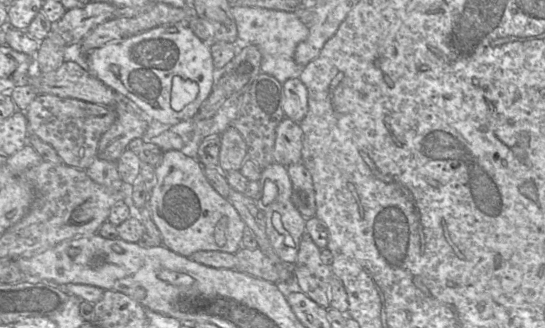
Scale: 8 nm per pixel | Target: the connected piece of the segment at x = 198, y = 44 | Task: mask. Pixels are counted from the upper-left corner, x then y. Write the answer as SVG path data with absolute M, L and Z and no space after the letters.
M185 24L154 27L95 48L82 57L87 70L117 95L133 101L151 121L170 128L196 115L212 92L215 75L209 47Z

